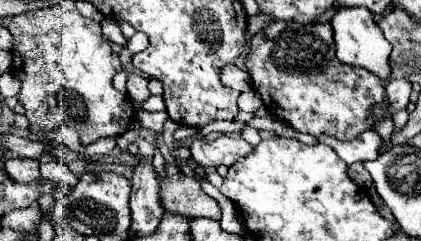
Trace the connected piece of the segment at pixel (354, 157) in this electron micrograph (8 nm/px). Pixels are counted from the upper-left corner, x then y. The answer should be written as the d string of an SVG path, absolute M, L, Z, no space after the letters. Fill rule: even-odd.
M365 130L363 134L359 134L351 142L339 142L339 140L329 138L329 136L319 136L319 142L329 144L345 164L355 164L355 162L379 158L377 150L383 144L383 138L375 130Z

